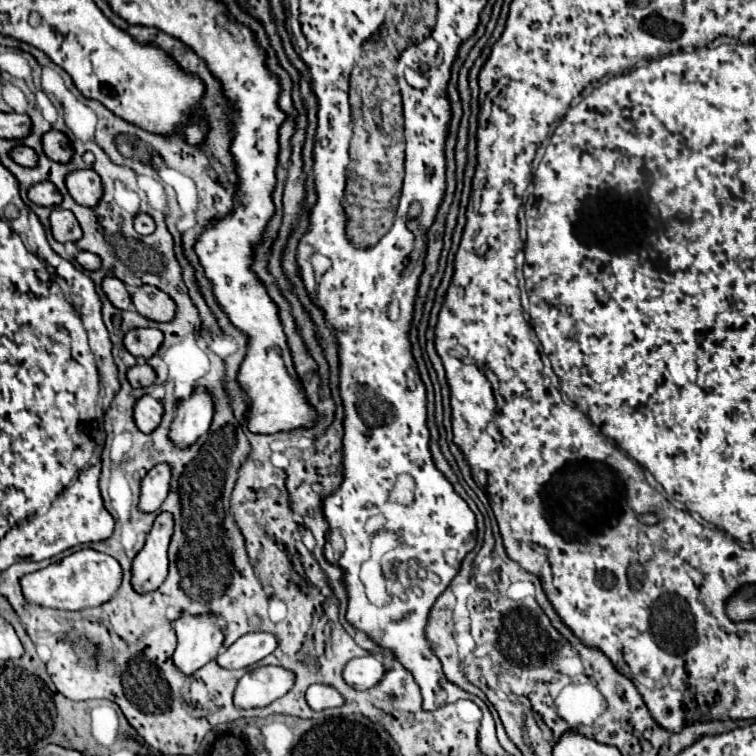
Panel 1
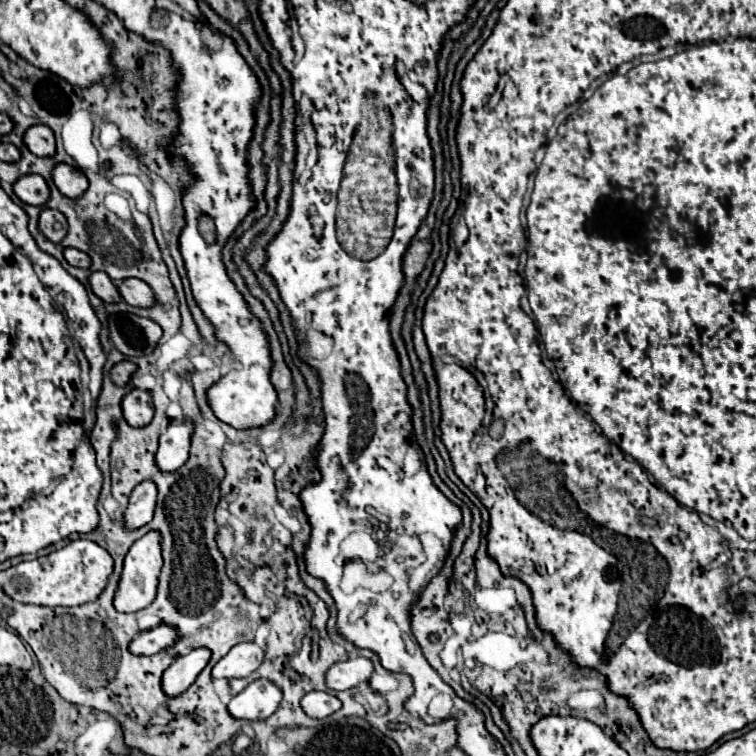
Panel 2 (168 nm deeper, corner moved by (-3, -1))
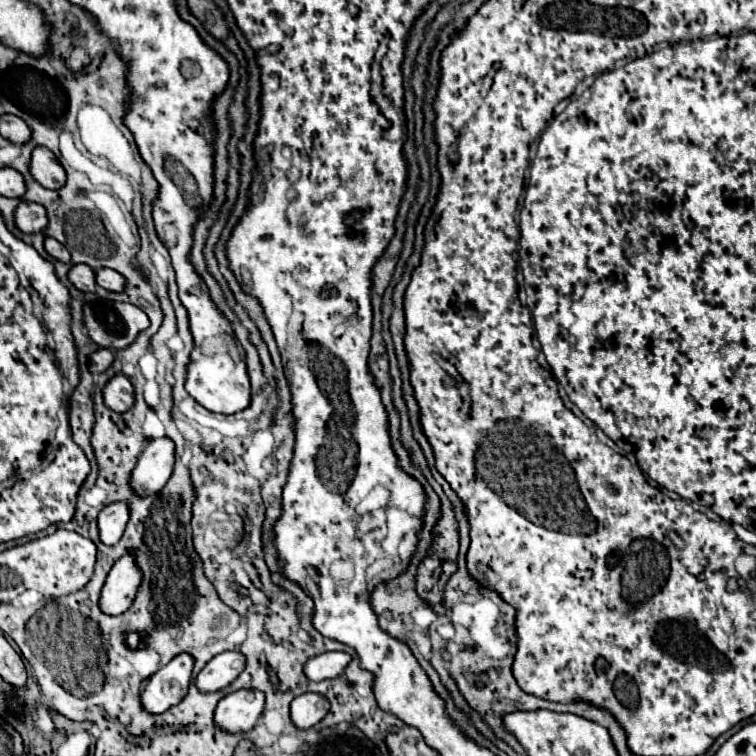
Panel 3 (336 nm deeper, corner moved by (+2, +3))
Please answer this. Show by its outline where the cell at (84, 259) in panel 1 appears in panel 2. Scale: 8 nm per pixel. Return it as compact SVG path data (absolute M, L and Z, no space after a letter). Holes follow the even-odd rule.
M66 247L64 249L64 259L72 265L72 267L80 267L80 269L88 269L90 267L90 257L78 249Z

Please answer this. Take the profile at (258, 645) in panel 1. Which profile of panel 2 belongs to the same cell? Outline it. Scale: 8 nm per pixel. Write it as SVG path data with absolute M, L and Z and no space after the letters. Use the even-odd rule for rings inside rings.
M254 641L238 643L212 667L212 679L248 677L252 671L260 667L262 659L264 659L264 649L258 643Z

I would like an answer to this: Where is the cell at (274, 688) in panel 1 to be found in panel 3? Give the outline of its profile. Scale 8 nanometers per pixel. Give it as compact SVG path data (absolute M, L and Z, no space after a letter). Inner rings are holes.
M239 689L225 695L215 709L217 727L229 733L243 733L253 729L265 707L265 693L257 689Z

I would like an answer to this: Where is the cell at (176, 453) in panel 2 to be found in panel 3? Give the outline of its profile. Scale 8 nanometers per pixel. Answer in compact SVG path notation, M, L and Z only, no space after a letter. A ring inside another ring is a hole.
M169 437L151 439L131 475L131 487L139 495L157 493L169 481L175 465L175 443Z

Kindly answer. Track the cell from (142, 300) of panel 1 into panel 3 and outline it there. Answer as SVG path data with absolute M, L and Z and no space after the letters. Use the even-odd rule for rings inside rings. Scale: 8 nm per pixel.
M99 269L95 275L97 275L97 285L107 291L121 293L121 289L125 289L125 277L121 277L121 273L113 269Z

